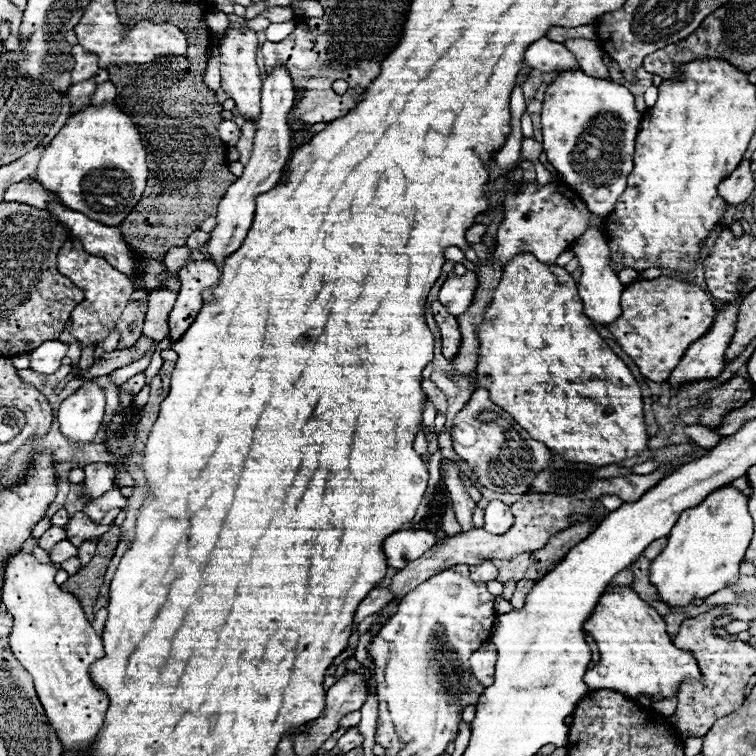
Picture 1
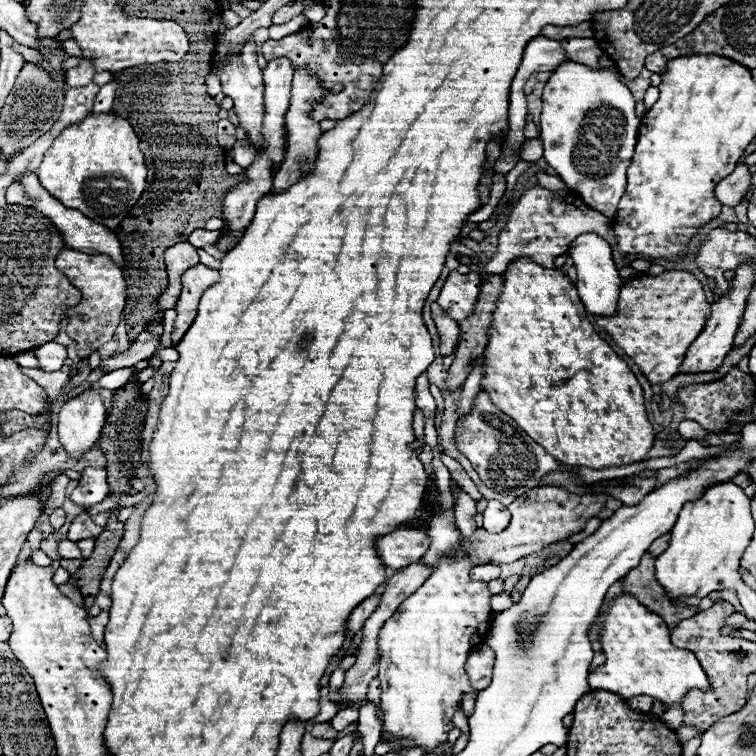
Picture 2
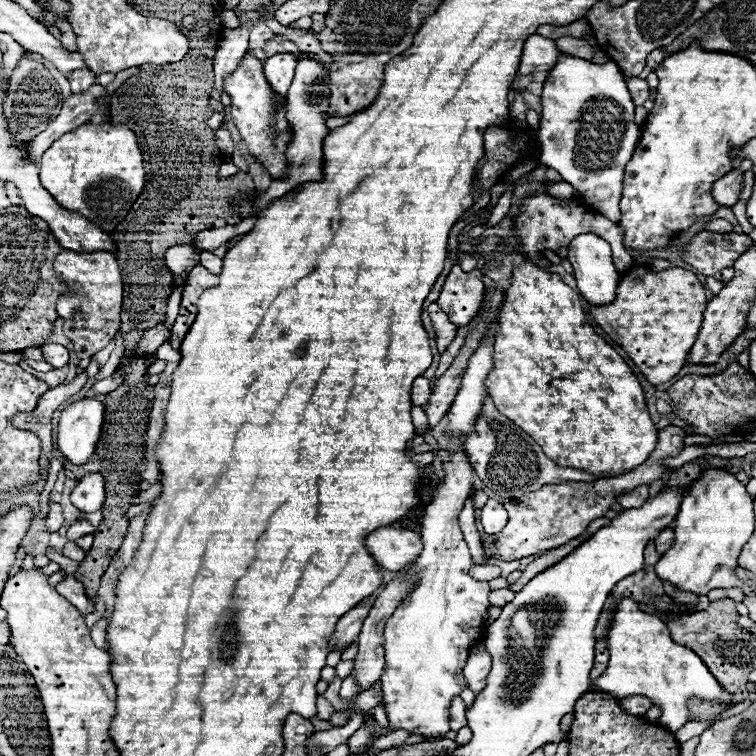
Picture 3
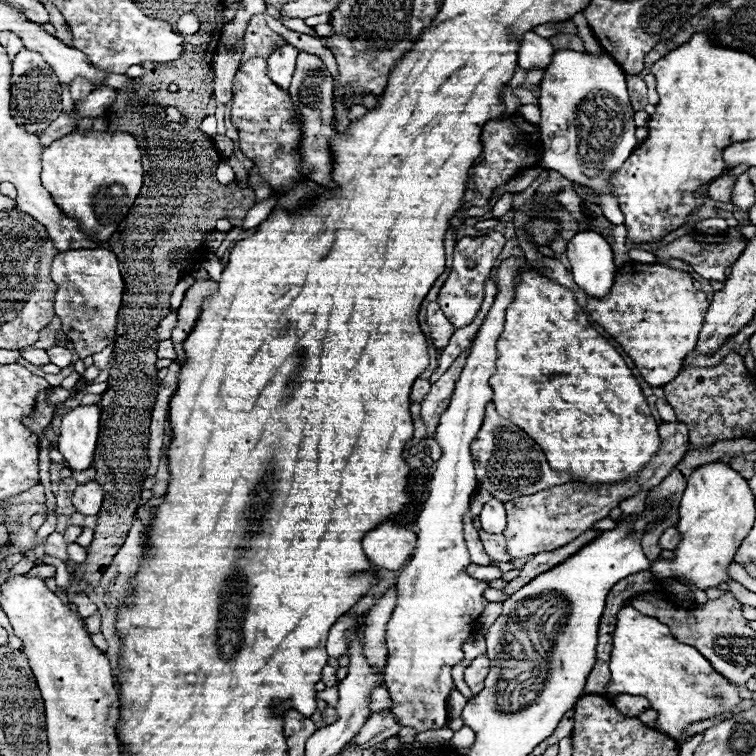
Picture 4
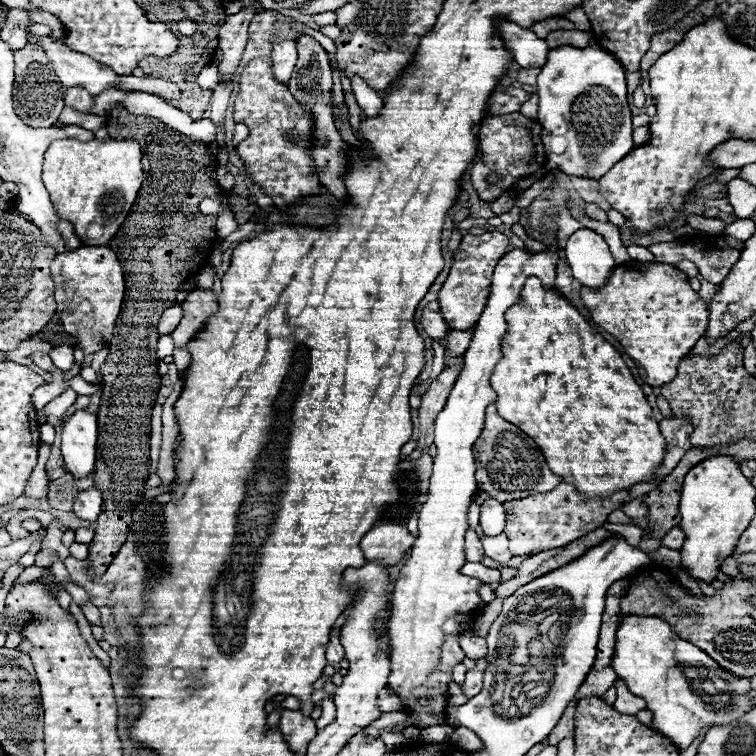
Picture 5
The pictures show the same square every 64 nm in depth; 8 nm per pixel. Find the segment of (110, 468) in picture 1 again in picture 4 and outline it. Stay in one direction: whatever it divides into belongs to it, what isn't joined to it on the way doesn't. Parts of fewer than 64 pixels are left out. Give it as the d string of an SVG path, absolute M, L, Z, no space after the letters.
M90 480L86 484L80 484L74 494L72 494L72 504L76 508L76 512L86 514L86 516L94 516L100 512L102 506L102 488L96 480Z

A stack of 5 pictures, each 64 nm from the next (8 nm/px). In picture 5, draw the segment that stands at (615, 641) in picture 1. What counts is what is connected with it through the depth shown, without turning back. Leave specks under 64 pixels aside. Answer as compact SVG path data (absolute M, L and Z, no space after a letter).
M628 614L620 620L616 632L616 652L612 656L612 668L618 680L622 680L634 696L640 696L648 702L648 710L654 714L652 728L668 736L678 748L688 748L694 738L698 738L704 730L708 730L710 724L728 724L732 720L738 720L744 712L752 708L750 698L746 696L746 692L750 692L748 678L736 678L730 672L724 672L706 652L700 652L700 648L688 644L686 640L680 640L670 630L668 622L654 616Z

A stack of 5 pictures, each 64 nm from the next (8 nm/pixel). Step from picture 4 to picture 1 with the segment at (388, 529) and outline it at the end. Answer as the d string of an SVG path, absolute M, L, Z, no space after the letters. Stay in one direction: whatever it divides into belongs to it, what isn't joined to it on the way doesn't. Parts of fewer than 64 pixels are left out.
M398 530L396 534L392 534L384 540L384 554L386 554L388 566L400 570L408 562L416 560L416 556L422 556L434 544L436 544L436 534L432 534L432 532Z

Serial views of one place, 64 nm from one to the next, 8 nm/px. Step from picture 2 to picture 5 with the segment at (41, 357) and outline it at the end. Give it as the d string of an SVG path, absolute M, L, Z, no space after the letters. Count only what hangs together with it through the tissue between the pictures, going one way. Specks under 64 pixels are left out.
M56 346L48 354L50 354L54 366L60 370L70 370L74 366L74 352L70 346Z

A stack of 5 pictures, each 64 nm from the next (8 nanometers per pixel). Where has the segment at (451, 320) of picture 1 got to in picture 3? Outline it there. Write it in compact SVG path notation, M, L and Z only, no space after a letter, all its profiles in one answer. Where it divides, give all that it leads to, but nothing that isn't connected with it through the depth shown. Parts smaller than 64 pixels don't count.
M436 302L430 304L428 308L430 312L430 318L432 318L432 324L436 328L436 342L438 342L438 350L440 352L446 352L446 348L452 344L452 340L456 338L456 332L458 332L458 326L452 324L448 320L448 316L440 310L440 306Z

